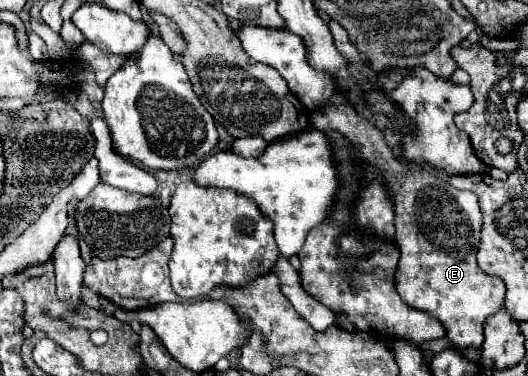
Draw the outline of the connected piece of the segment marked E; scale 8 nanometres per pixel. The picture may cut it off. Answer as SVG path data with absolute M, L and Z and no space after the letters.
M341 103L323 107L319 113L313 113L311 121L315 129L335 129L343 133L361 149L363 159L385 173L395 203L395 237L399 249L403 239L403 257L395 277L399 295L411 307L439 317L447 329L447 339L457 347L481 347L483 323L489 313L503 307L505 283L483 273L475 261L483 225L477 195L451 187L447 177L435 175L433 169L411 169L397 161L385 143L383 133L361 119L351 105Z

